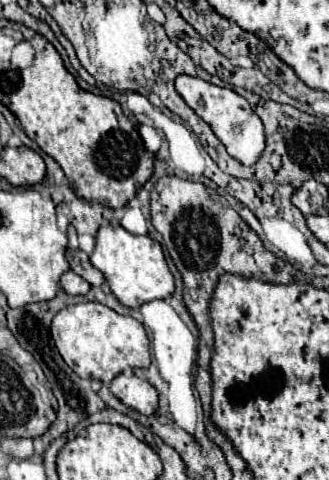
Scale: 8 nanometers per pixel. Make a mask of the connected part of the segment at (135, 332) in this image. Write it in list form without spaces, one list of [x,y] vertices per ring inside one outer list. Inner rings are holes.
[[[83,302],[63,308],[51,322],[51,336],[67,366],[81,378],[109,384],[119,372],[151,364],[149,338],[139,320],[121,316],[99,302]]]

